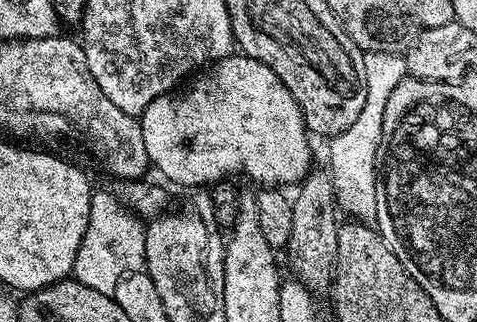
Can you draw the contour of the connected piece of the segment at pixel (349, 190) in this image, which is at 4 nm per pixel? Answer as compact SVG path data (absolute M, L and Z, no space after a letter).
M371 52L363 60L363 72L367 80L367 100L363 100L363 112L359 112L355 124L347 128L347 132L336 134L328 143L329 163L328 169L333 175L333 187L337 193L337 204L342 211L349 213L348 217L369 224L376 219L377 205L375 204L375 188L377 187L377 149L381 147L383 136L383 112L387 108L387 100L391 100L391 92L395 92L395 84L399 84L407 77L405 68L405 55L391 52Z

